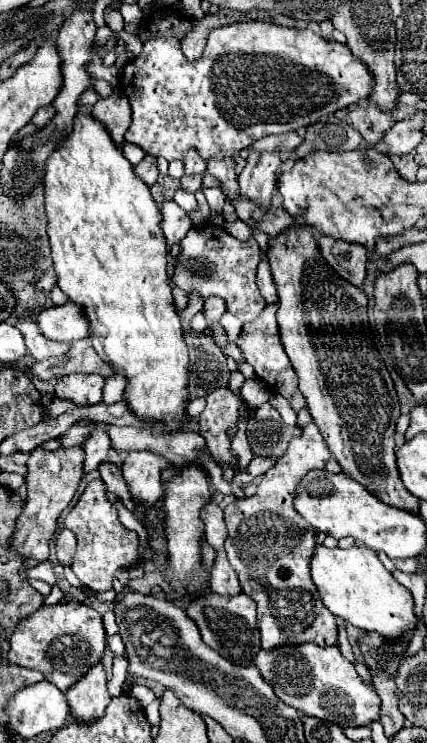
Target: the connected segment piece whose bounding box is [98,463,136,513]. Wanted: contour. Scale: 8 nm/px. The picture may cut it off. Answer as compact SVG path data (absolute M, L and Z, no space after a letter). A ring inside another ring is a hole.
M100 463L98 471L100 471L100 475L102 475L104 483L106 483L107 491L118 495L124 507L130 513L134 513L136 503L131 499L126 482L123 479L122 469L118 465L114 465L114 463Z

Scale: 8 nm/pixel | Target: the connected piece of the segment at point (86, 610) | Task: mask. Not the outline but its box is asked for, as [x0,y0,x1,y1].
[8,601,106,691]

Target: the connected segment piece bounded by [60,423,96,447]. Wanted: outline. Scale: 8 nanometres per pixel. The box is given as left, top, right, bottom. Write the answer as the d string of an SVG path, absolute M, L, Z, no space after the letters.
M92 423L92 425L88 425L88 427L80 427L80 425L72 425L72 427L68 429L68 433L64 433L64 435L60 437L60 441L62 441L62 447L72 447L72 445L82 445L82 443L84 443L84 439L88 437L88 433L90 433L92 429L96 429L96 423Z

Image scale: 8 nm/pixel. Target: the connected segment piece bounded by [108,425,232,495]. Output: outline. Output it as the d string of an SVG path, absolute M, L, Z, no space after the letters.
M110 425L108 427L108 435L112 439L112 447L120 453L120 451L154 451L154 453L160 453L162 457L166 457L172 465L188 465L192 461L200 461L204 465L204 469L210 473L212 477L212 487L220 493L226 493L226 495L232 495L230 491L230 483L224 481L222 477L222 469L220 465L214 461L212 453L208 451L206 447L206 441L200 433L192 433L192 431L164 431L160 427L152 427L152 429L140 429L140 427L114 427Z

